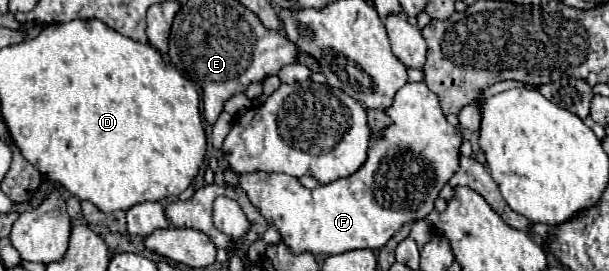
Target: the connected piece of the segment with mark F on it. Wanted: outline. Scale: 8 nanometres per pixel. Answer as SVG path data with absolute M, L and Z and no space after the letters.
M406 83L390 109L386 109L392 123L382 129L382 135L370 143L368 161L350 177L338 179L328 185L320 185L314 191L304 189L296 177L254 171L240 175L240 187L246 191L248 199L258 207L268 223L276 225L282 241L290 245L294 253L310 251L314 255L336 255L352 249L382 249L404 223L414 223L424 219L434 211L434 201L438 199L442 187L460 169L460 147L464 141L462 129L450 125L440 107L438 95L434 95L426 83Z

